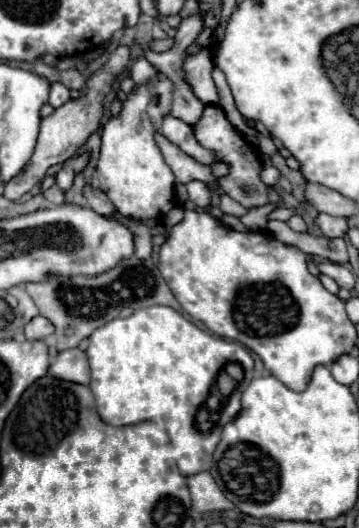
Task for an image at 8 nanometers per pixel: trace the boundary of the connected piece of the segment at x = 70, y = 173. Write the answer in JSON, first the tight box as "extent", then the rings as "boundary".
{"extent":[56,165,76,191],"boundary":[[[64,165],[64,169],[56,175],[56,187],[60,187],[62,191],[68,191],[72,185],[74,173],[76,173],[76,169],[72,165]]]}

